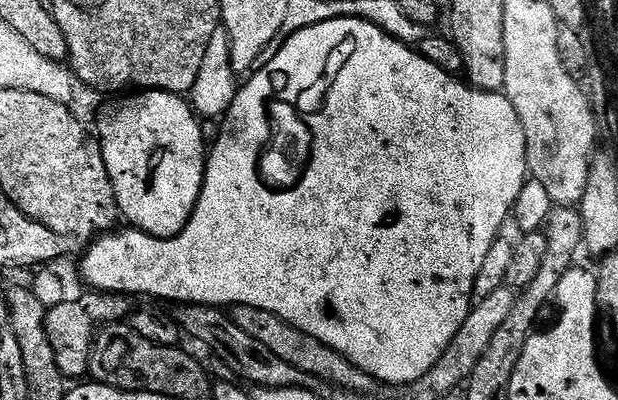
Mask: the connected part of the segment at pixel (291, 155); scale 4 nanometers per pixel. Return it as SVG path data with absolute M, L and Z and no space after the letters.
M331 19L330 21L322 21L318 25L310 25L301 31L295 31L283 41L285 42L284 44L281 42L275 48L275 51L277 50L276 56L268 64L265 62L247 80L249 83L245 87L243 84L237 90L236 100L232 102L232 107L223 120L223 123L225 122L224 132L217 137L216 144L213 147L211 144L210 154L207 156L204 169L204 188L200 190L200 199L196 202L196 212L192 215L192 219L184 227L184 230L172 239L159 239L153 235L148 235L144 231L135 229L127 229L128 231L116 229L111 233L105 233L99 236L87 251L83 252L82 258L79 260L79 262L81 261L80 275L92 286L89 288L96 293L111 293L129 297L149 295L152 298L149 300L164 301L160 299L169 299L172 305L197 303L203 307L218 307L221 309L250 305L254 309L266 309L266 313L274 313L278 317L282 317L282 321L286 321L294 329L298 329L302 333L310 333L310 337L318 337L318 341L322 341L322 345L330 345L330 349L342 353L342 357L346 357L355 367L365 371L377 384L416 383L419 379L426 378L431 371L433 374L439 368L441 357L444 356L446 349L456 339L456 335L462 329L468 314L472 312L476 278L482 269L482 263L486 261L486 255L490 253L490 247L494 245L494 241L501 238L503 231L500 230L503 229L504 222L507 219L509 221L510 216L513 214L513 207L518 201L519 193L521 193L524 184L530 179L528 142L526 141L524 126L507 95L495 91L480 91L477 87L465 82L463 78L454 76L449 71L443 71L441 67L434 65L424 55L421 55L419 50L413 49L409 44L401 43L400 40L392 35L386 34L376 23L367 23L364 19Z

